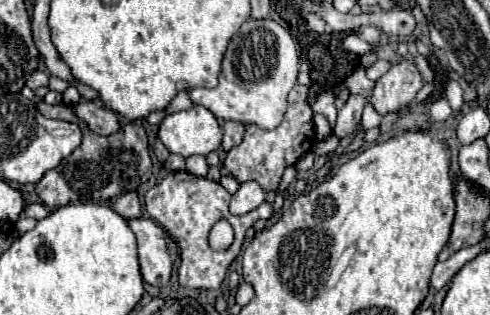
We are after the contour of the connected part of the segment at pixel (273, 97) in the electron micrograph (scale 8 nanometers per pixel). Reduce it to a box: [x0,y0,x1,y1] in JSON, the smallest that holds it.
[190,18,298,130]

